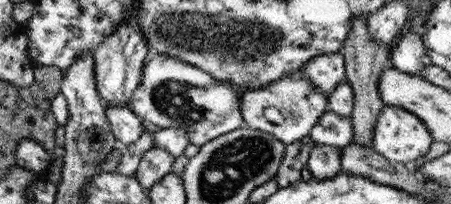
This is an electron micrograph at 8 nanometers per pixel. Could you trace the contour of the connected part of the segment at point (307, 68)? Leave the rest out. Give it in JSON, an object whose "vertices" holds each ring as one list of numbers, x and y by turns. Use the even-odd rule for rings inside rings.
{"vertices":[[337,51,321,54,307,60,303,65,303,75,315,86,315,91,329,95,344,79,344,61]]}

